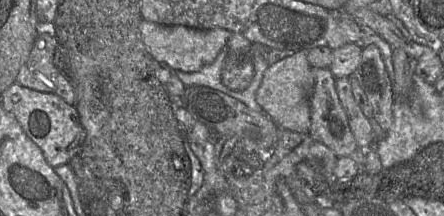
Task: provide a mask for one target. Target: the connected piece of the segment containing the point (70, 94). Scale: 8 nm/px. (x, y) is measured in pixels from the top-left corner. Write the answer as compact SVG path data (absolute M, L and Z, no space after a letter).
M42 27L16 82L24 87L53 93L66 103L75 104L75 89L70 79L55 64L56 39L50 27Z

